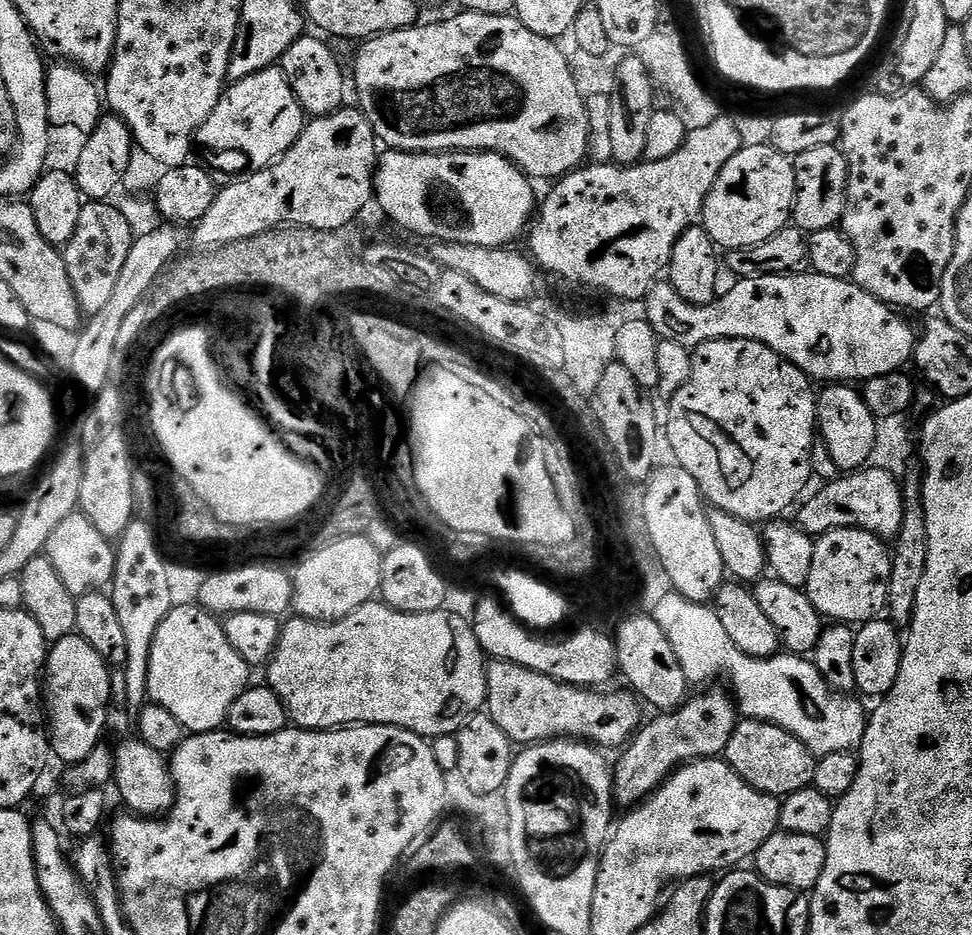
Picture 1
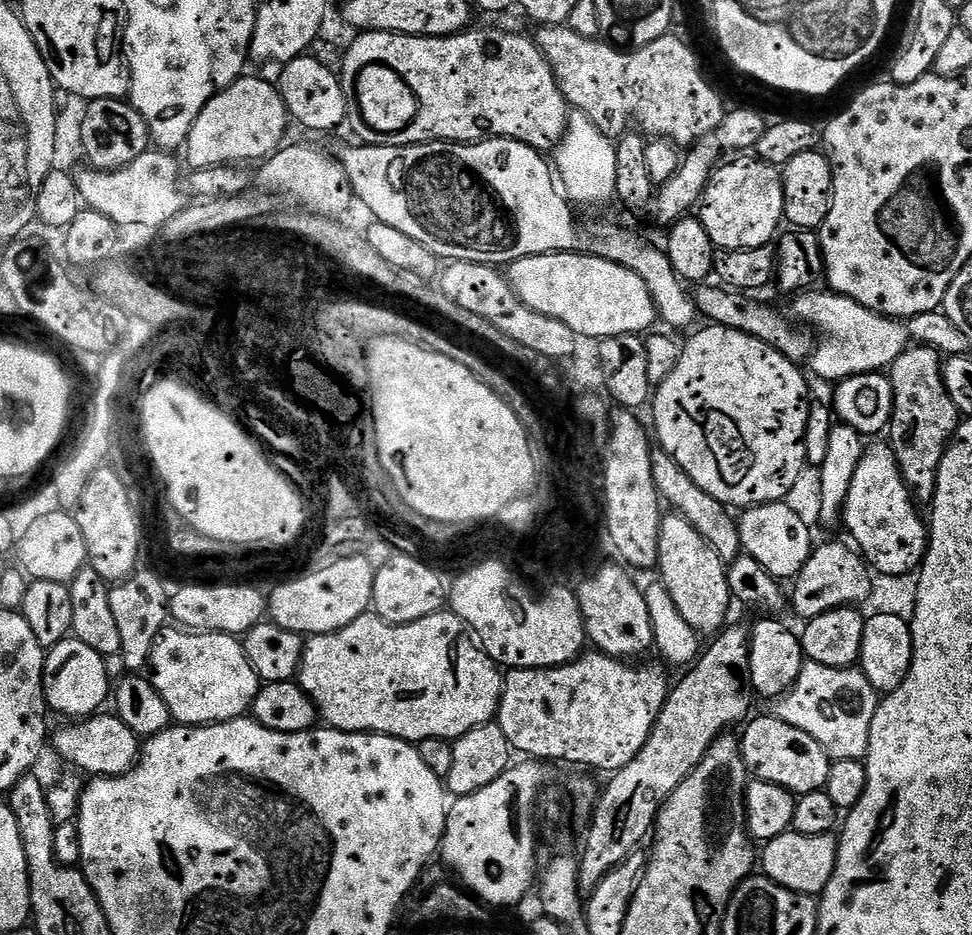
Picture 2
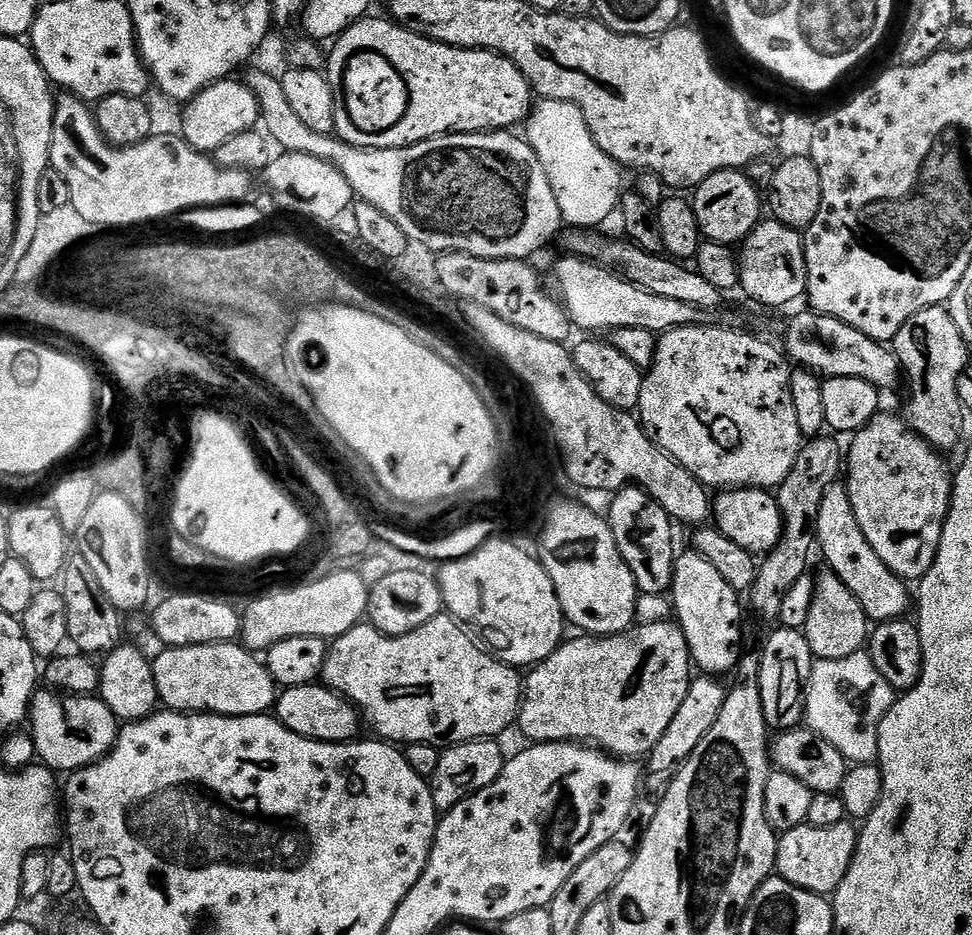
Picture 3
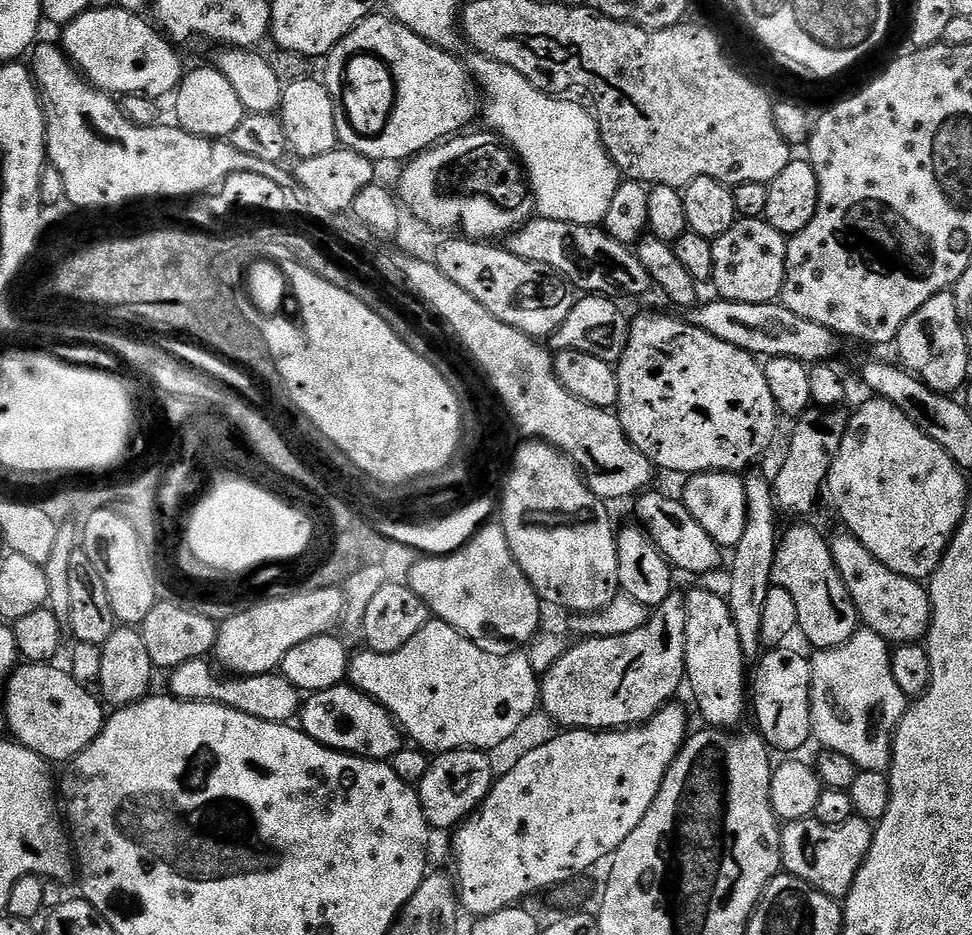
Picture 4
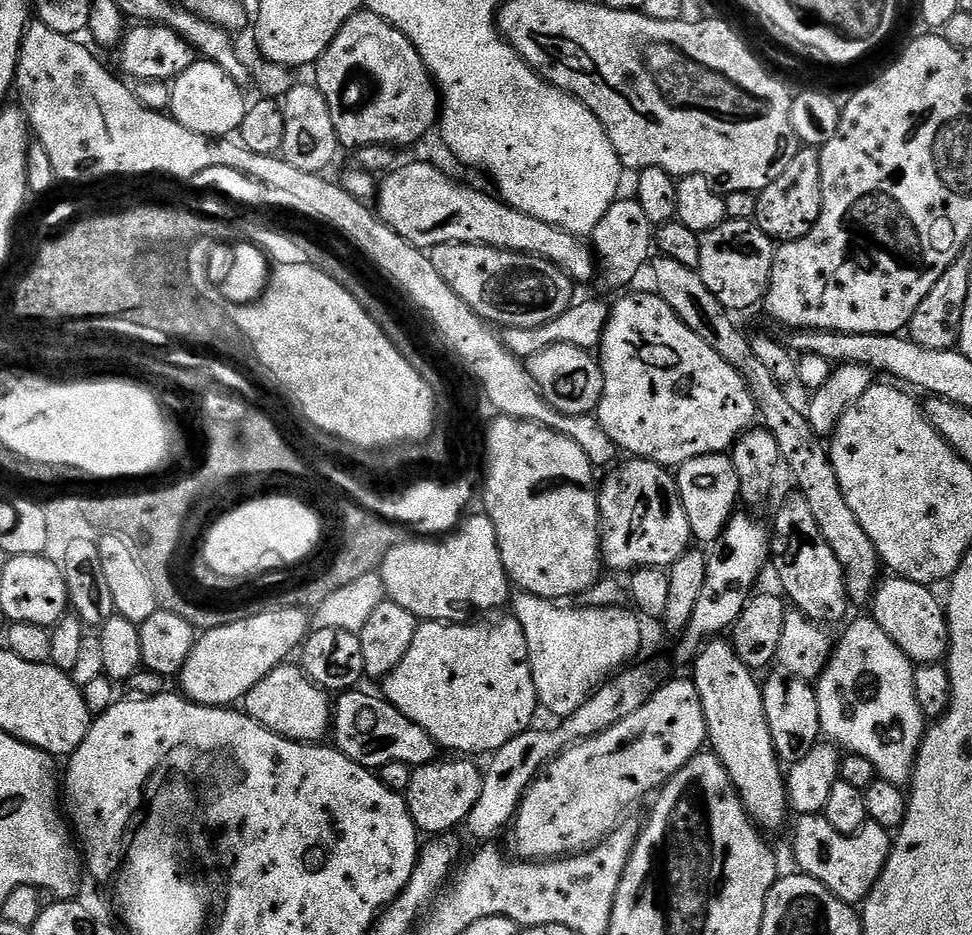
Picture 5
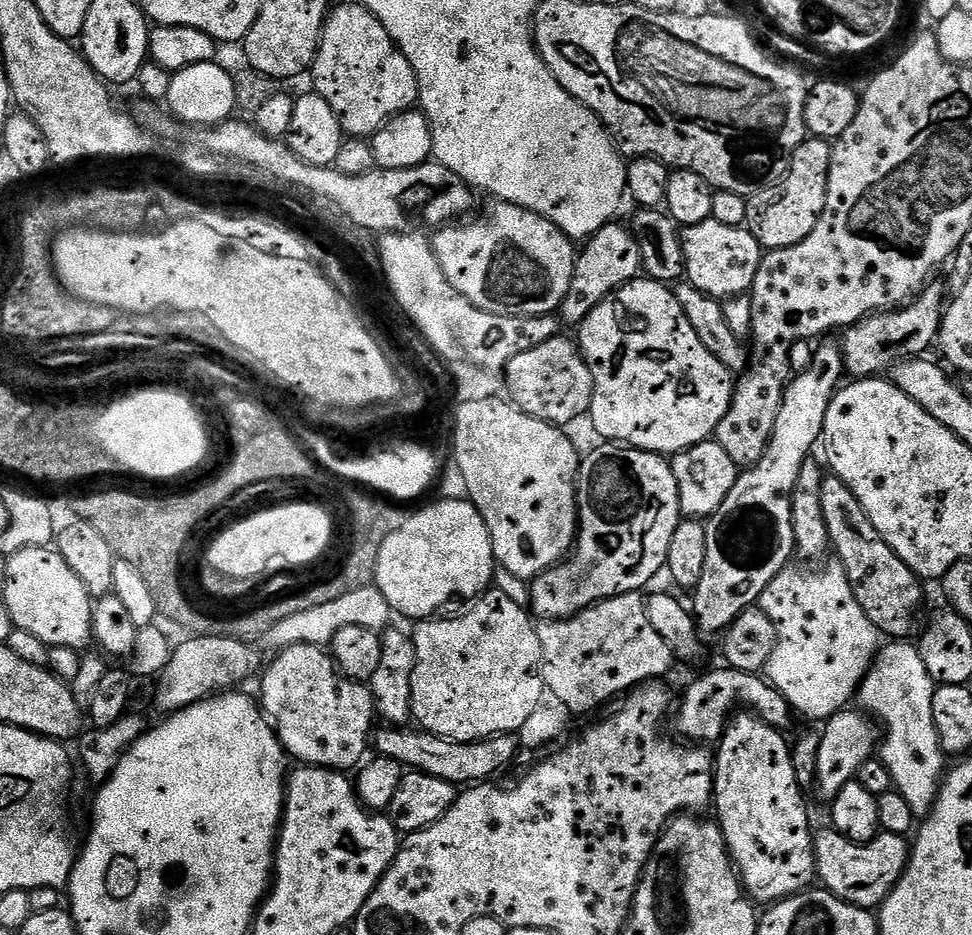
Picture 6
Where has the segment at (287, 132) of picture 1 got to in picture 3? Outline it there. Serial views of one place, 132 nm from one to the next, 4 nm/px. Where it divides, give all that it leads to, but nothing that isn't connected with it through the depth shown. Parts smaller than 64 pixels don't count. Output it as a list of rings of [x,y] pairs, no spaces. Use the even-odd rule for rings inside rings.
[[[236,78],[219,80],[216,84],[210,85],[206,90],[199,92],[192,100],[183,105],[184,133],[182,138],[191,148],[205,154],[214,154],[222,142],[230,142],[234,134],[251,132],[261,123],[260,107],[254,98],[254,94],[248,89],[247,83],[236,81]]]

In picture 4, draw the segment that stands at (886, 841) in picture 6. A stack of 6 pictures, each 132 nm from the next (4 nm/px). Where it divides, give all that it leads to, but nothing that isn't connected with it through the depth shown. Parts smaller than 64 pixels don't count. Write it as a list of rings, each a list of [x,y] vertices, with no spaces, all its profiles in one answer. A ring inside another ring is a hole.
[[[855,814],[838,826],[819,824],[816,819],[794,820],[783,825],[780,833],[782,868],[789,876],[805,880],[811,888],[833,898],[847,896],[854,878],[872,845],[873,825]]]

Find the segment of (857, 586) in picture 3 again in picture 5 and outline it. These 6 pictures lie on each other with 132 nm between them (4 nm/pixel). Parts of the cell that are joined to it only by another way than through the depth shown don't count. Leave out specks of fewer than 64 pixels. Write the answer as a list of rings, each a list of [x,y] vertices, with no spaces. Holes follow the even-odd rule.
[[[892,574],[877,583],[870,601],[871,619],[878,622],[882,630],[906,654],[913,665],[939,664],[948,655],[948,618],[945,605],[935,596],[933,589],[913,580],[902,580]]]

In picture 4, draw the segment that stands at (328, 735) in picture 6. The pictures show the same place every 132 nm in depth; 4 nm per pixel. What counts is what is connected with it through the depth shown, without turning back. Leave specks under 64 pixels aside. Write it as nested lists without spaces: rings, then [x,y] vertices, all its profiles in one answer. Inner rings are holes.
[[[207,659],[182,662],[182,666],[171,669],[167,691],[180,700],[210,700],[213,704],[225,704],[227,708],[262,718],[266,722],[287,724],[297,719],[302,703],[302,693],[283,674],[267,672],[257,676],[212,676]]]

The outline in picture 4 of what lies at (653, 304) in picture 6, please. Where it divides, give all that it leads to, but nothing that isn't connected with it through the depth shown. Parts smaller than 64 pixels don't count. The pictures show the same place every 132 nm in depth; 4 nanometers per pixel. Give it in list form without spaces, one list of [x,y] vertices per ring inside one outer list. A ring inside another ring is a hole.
[[[640,316],[636,320],[635,317],[628,330],[626,350],[615,370],[619,378],[615,411],[620,417],[622,430],[657,469],[683,474],[740,474],[755,465],[752,463],[771,446],[776,436],[778,413],[763,363],[746,350],[738,350],[738,346],[730,346],[730,342],[706,334],[706,330],[689,324],[687,319]]]

